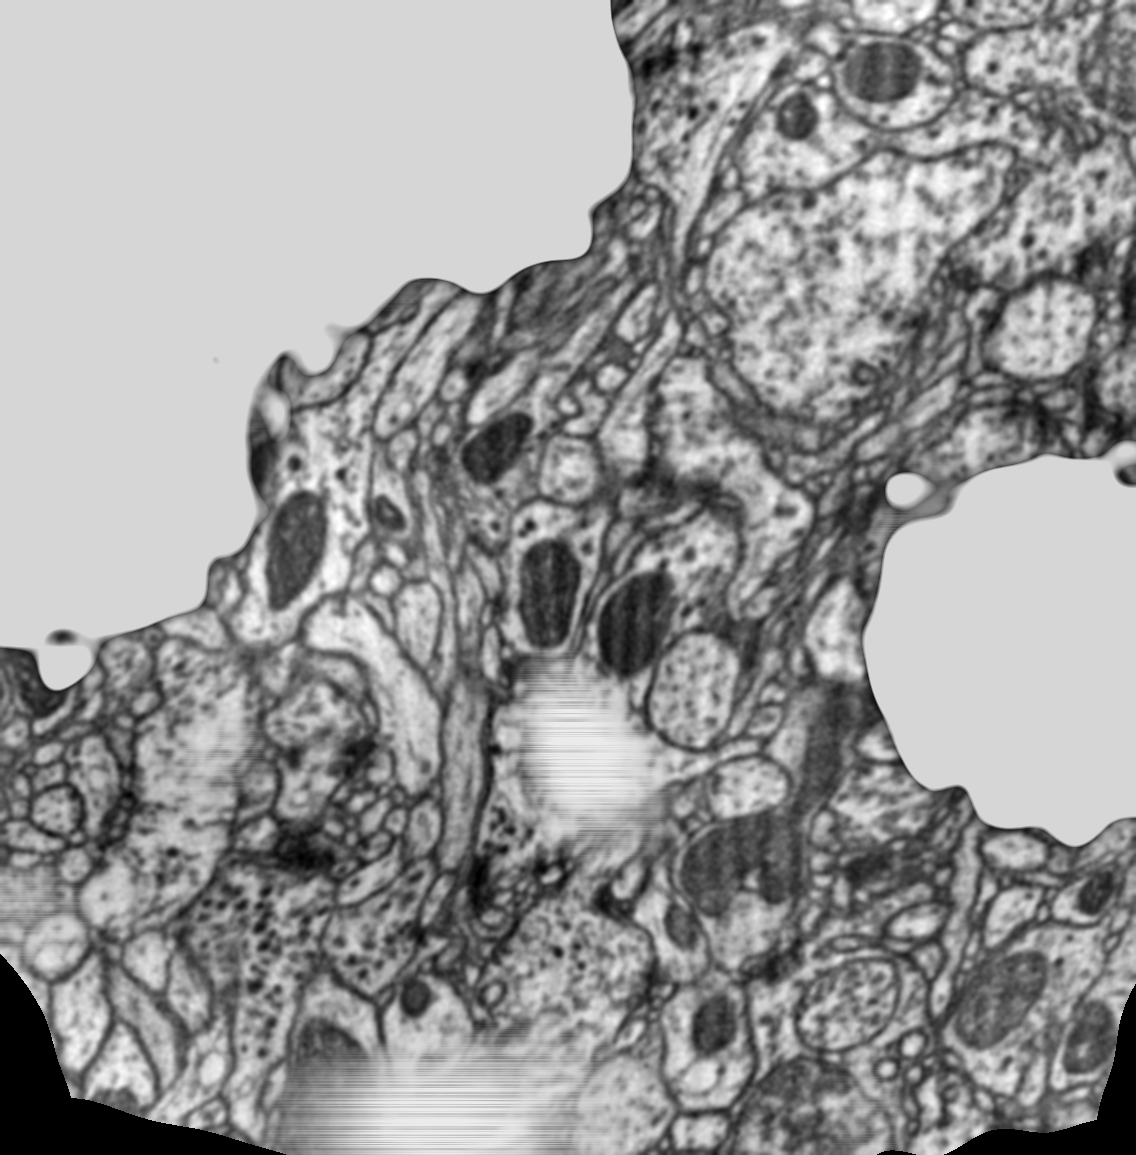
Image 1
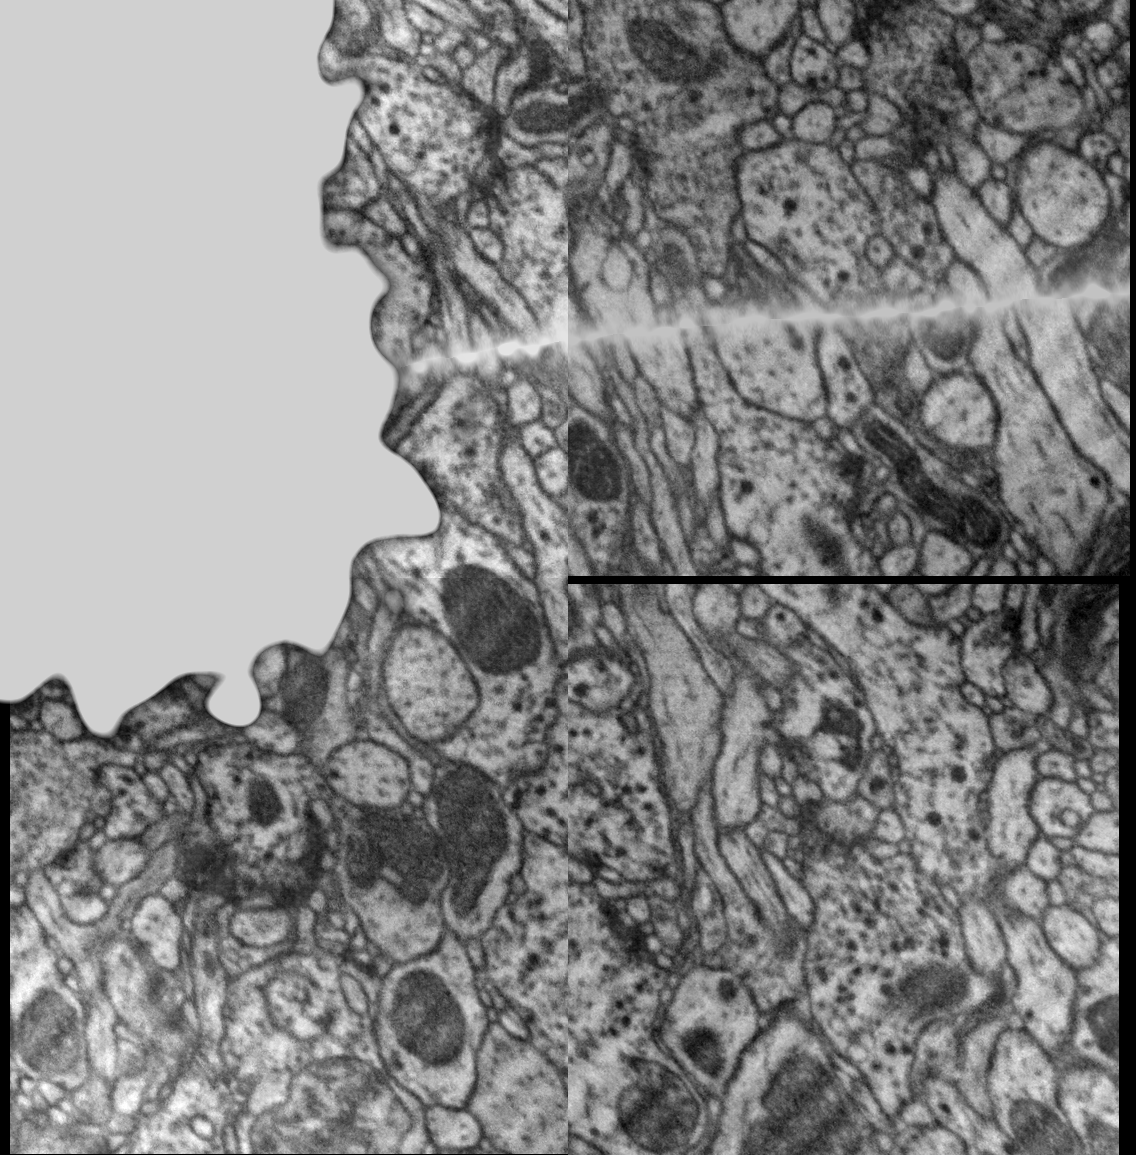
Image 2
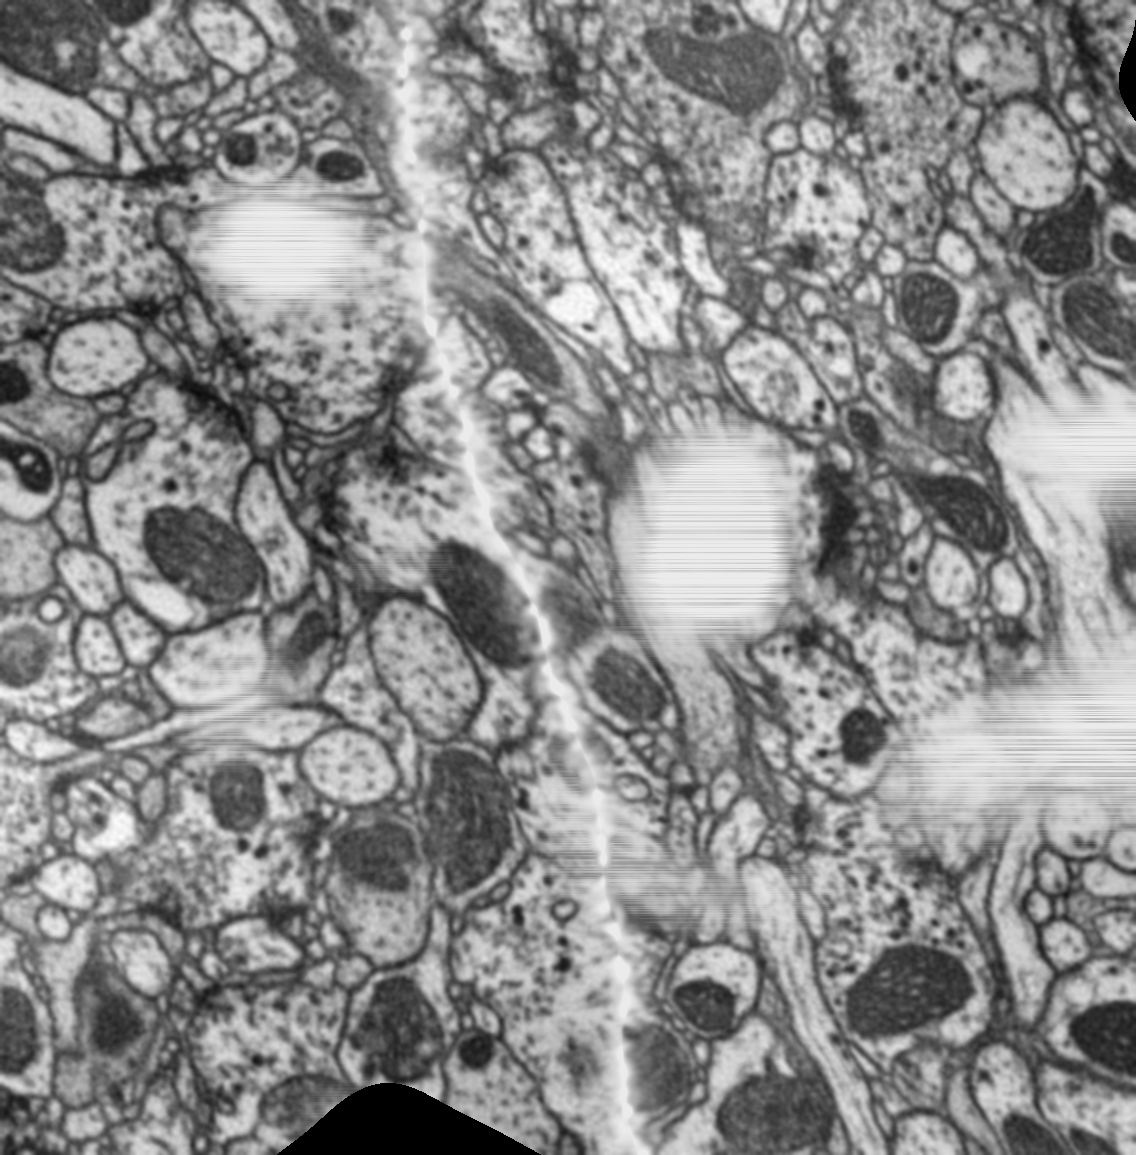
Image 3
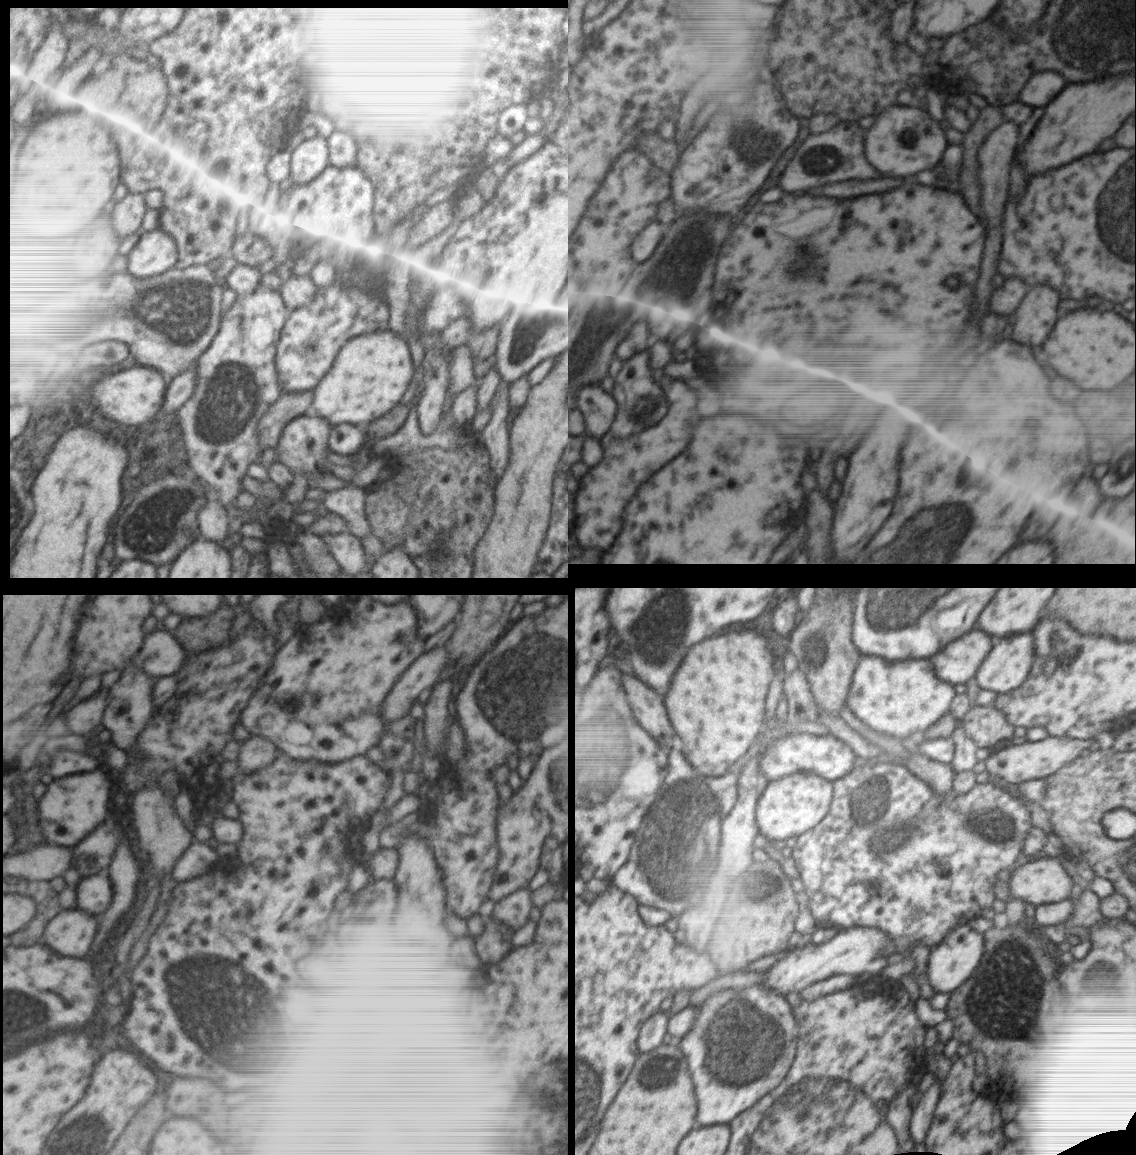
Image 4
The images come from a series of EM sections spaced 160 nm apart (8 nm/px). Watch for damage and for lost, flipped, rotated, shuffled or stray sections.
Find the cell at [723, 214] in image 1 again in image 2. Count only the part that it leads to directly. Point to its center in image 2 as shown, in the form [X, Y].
[381, 211]

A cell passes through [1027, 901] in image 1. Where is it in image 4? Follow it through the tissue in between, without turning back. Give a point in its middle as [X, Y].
[954, 961]

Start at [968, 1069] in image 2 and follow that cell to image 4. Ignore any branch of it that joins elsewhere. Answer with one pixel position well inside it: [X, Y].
[132, 1150]

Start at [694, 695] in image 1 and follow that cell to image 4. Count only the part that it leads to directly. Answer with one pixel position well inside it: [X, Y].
[716, 705]

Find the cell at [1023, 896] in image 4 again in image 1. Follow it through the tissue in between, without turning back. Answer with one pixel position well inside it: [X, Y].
[1006, 849]

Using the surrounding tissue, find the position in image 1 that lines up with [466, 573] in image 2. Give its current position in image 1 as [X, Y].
[662, 574]

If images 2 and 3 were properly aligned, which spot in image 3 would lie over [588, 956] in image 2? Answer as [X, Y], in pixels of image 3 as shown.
[597, 947]

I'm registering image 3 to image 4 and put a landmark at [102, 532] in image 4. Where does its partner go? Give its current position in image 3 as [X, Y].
[1037, 530]

